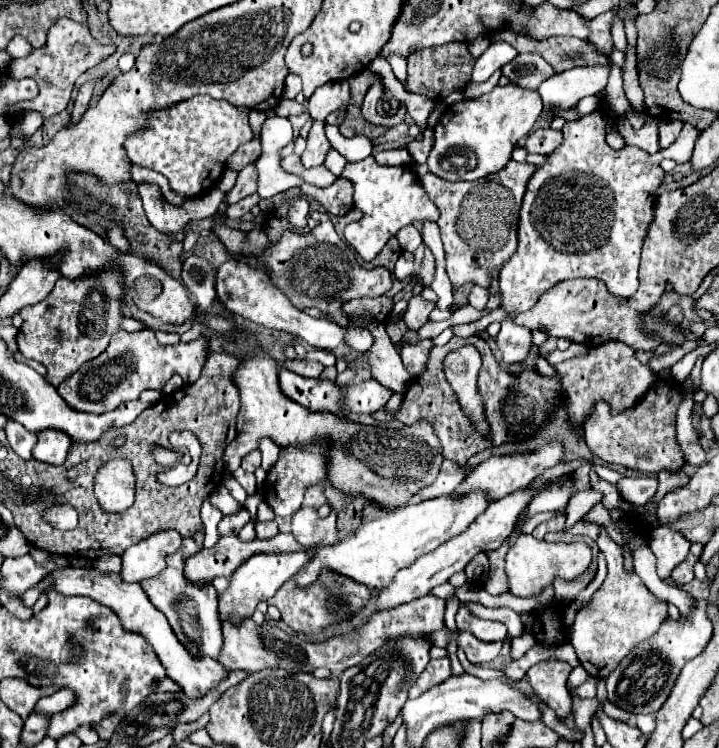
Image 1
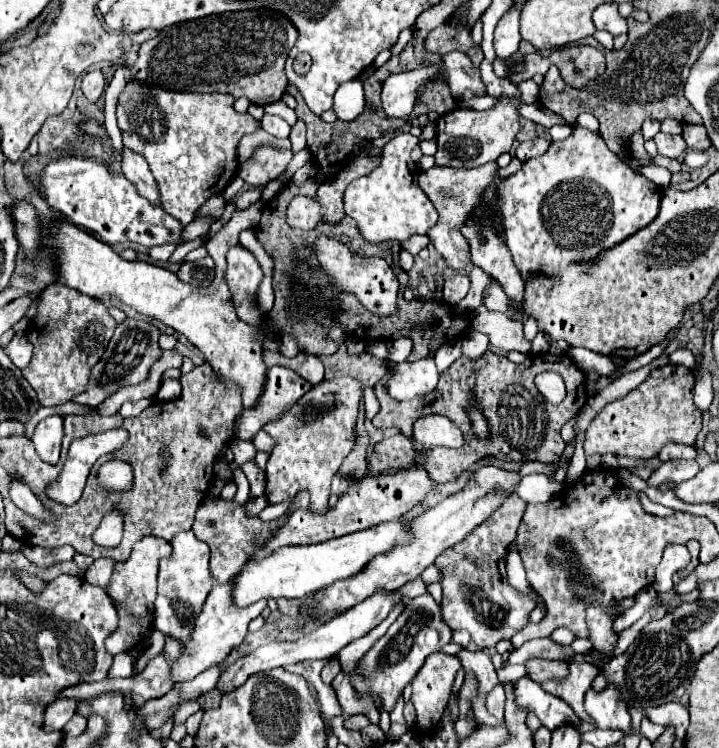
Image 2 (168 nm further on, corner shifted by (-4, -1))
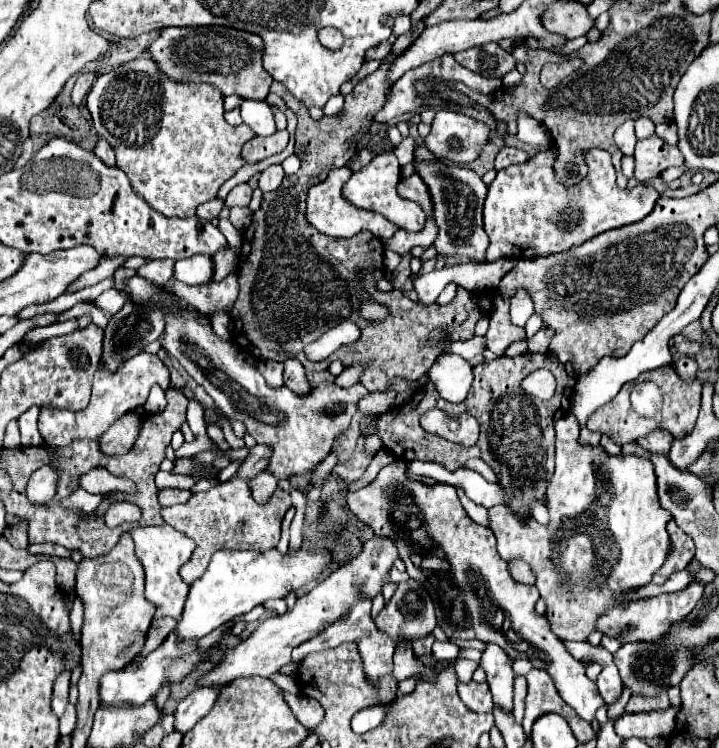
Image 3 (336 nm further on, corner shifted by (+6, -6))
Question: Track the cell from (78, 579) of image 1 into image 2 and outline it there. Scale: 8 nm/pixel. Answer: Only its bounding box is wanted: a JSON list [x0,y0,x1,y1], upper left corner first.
[163,635,179,665]

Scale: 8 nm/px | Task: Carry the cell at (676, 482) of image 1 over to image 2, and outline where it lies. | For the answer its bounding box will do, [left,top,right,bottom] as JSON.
[659,445,695,461]

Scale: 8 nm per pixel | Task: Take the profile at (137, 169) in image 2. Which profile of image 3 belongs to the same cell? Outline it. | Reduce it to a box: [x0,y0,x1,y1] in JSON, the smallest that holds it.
[93,138,115,168]

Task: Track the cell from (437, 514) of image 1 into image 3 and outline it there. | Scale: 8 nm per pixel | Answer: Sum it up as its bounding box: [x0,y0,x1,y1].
[175,548,333,642]

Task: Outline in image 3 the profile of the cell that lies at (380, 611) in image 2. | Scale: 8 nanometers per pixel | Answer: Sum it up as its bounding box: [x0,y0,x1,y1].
[175,686,221,732]

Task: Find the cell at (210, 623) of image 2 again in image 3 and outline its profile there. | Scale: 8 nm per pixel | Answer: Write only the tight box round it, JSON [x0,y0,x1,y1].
[99,634,209,706]

